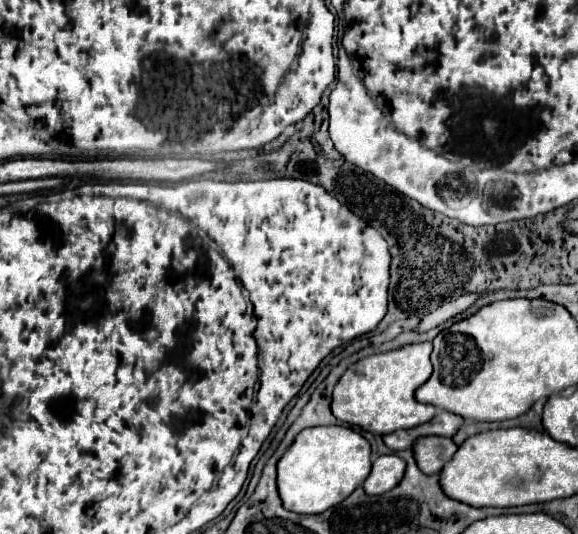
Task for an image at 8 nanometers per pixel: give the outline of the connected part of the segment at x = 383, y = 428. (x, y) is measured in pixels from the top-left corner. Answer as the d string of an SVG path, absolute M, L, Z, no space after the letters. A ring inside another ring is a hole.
M421 342L357 360L335 384L331 402L333 416L339 422L361 426L363 430L379 436L383 436L383 432L395 432L399 428L425 424L427 420L431 420L431 416L435 416L435 406L419 404L413 394L419 384L423 384L423 380L431 376L429 354L431 342Z

